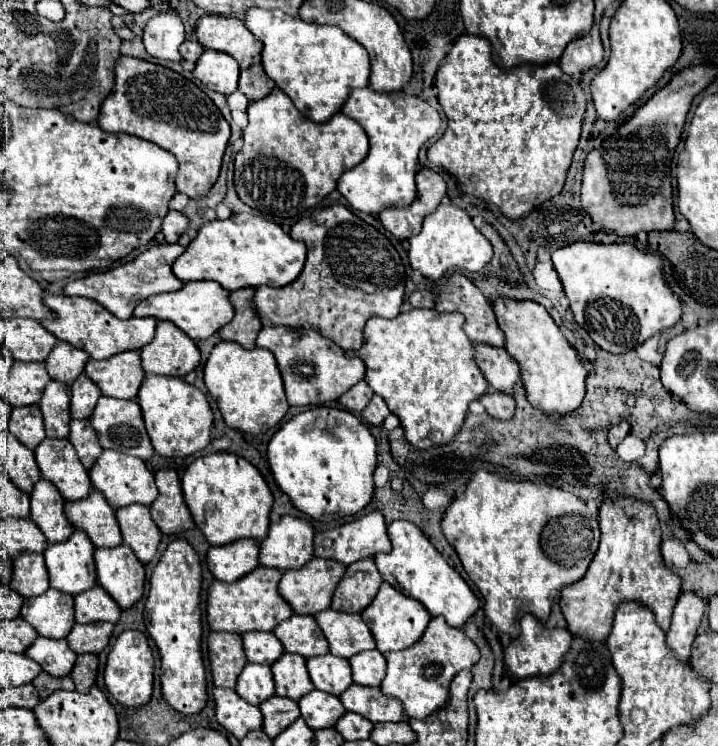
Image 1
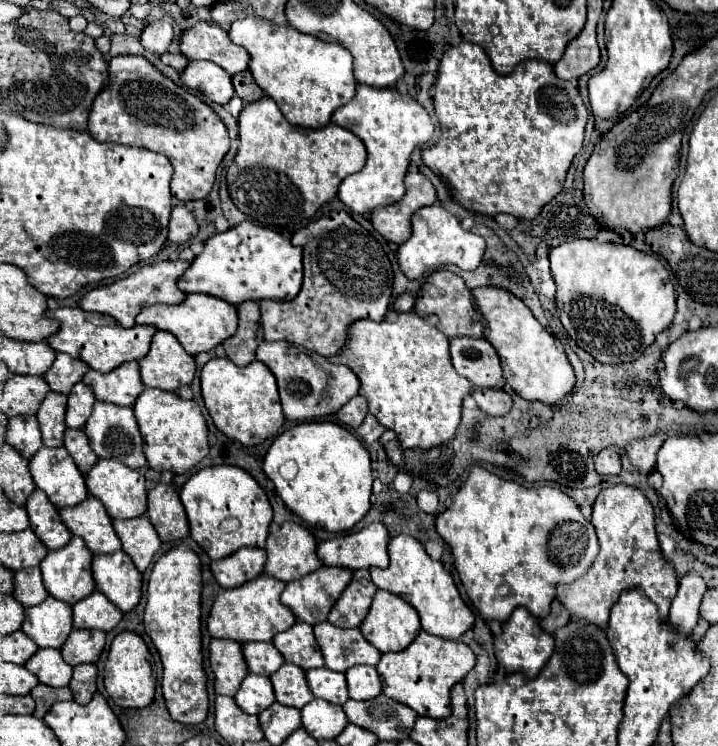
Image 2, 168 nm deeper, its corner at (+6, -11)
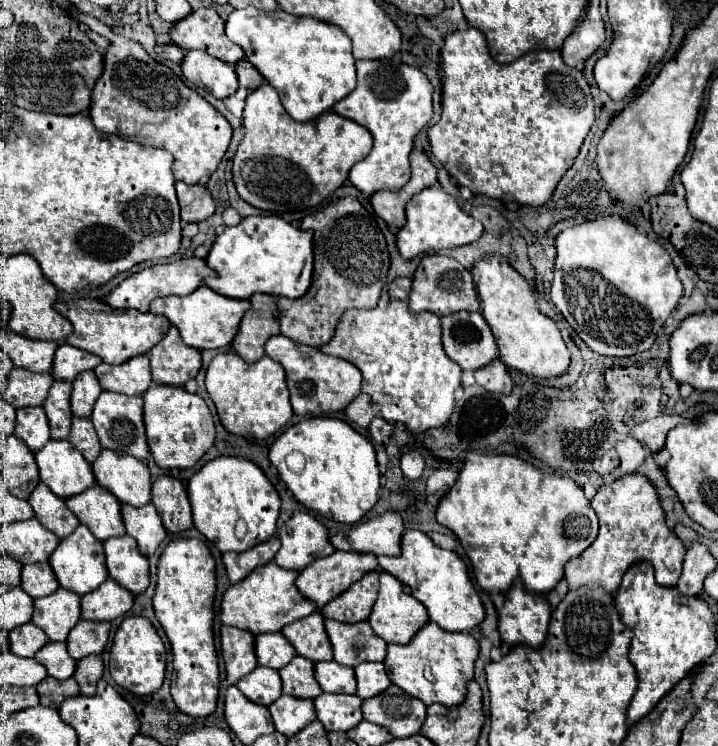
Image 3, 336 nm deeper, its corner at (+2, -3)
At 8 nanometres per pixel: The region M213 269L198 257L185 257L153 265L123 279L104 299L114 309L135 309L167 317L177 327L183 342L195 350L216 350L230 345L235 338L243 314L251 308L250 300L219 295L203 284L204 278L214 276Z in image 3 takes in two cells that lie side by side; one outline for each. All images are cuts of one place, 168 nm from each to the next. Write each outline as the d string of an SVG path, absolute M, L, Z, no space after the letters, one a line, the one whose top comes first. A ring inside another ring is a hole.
M185 257L163 263L162 265L153 265L143 271L137 271L130 277L123 279L104 299L104 303L114 307L114 309L135 309L141 313L148 313L149 306L154 299L170 295L184 296L193 293L197 287L203 284L204 278L214 276L213 269L207 267L206 261L198 257Z
M202 284L188 295L170 295L154 299L150 303L149 312L167 317L171 325L177 327L184 343L189 347L195 347L195 350L204 351L230 345L241 324L243 314L250 308L250 300L225 297Z

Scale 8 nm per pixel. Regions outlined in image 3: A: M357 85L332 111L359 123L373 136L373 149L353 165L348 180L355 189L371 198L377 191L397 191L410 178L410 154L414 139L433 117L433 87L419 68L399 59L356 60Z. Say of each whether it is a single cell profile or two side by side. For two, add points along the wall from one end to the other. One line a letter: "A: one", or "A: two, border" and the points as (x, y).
A: one

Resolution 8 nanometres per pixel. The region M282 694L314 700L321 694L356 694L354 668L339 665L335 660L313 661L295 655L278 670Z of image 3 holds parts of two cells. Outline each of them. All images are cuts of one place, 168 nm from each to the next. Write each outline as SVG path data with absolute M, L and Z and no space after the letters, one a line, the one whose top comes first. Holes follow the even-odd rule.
M295 655L278 673L282 681L282 694L314 700L322 693L313 661L305 657Z
M335 660L314 663L315 677L322 692L356 694L357 682L354 668L339 665Z

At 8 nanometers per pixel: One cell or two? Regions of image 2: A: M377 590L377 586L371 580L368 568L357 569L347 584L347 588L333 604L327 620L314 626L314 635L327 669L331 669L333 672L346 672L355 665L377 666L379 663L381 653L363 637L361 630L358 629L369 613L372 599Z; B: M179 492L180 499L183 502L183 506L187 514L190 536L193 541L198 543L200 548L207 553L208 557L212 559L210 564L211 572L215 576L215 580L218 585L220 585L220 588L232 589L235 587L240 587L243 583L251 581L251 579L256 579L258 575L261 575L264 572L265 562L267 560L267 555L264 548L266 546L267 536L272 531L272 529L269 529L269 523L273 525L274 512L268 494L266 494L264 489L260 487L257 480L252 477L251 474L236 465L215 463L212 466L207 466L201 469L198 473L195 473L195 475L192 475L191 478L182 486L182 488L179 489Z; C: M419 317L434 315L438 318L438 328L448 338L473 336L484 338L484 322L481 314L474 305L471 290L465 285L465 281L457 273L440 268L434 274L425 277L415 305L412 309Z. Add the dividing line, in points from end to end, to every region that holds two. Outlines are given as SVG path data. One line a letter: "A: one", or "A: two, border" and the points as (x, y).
A: two, border (326, 620), (342, 628), (357, 628)
B: two, border (263, 548), (245, 546), (229, 556), (212, 560)
C: one

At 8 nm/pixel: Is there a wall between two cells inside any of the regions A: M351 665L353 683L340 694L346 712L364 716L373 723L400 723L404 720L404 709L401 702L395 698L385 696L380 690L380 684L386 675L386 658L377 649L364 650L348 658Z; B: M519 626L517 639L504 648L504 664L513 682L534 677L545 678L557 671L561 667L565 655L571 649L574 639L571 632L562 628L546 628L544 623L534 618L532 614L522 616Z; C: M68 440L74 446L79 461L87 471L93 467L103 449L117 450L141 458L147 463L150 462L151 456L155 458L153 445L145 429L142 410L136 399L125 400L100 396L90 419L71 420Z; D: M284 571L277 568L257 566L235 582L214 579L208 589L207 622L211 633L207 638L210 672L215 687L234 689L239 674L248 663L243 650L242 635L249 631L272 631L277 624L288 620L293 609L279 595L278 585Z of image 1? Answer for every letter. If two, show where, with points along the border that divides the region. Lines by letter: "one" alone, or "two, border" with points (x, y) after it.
A: two, border (353, 683), (366, 685), (379, 687)
B: one
C: two, border (90, 419), (89, 421), (96, 434), (97, 441), (104, 448)
D: two, border (212, 631), (227, 631), (241, 635)

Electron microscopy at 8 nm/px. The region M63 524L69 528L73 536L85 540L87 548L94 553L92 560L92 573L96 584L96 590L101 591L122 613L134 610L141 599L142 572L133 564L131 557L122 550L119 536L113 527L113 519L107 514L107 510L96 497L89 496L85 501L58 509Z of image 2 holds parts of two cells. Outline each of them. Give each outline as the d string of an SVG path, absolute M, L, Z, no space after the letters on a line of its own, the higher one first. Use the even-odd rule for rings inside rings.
M89 496L79 505L64 507L58 511L63 524L73 536L84 539L87 548L94 555L122 550L121 541L113 527L113 519L96 497Z
M125 551L93 556L92 573L101 591L122 613L134 610L141 599L142 572Z

